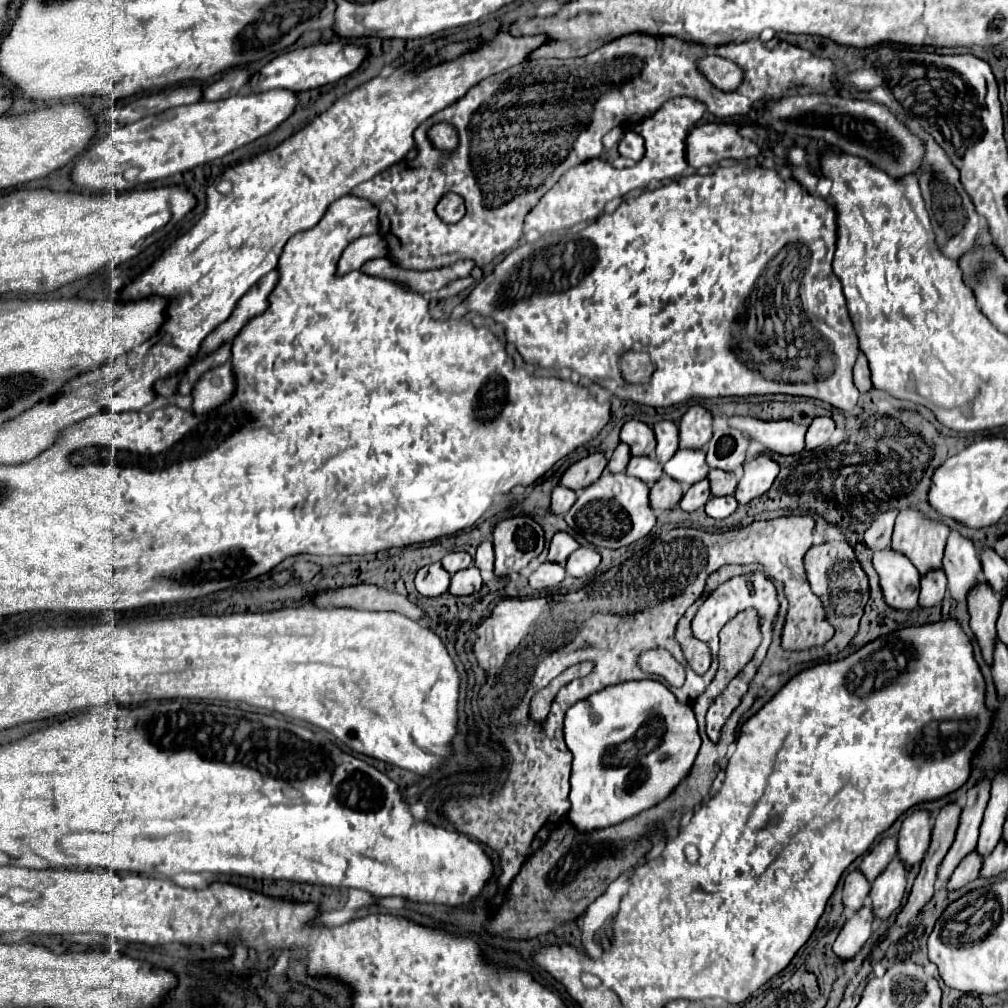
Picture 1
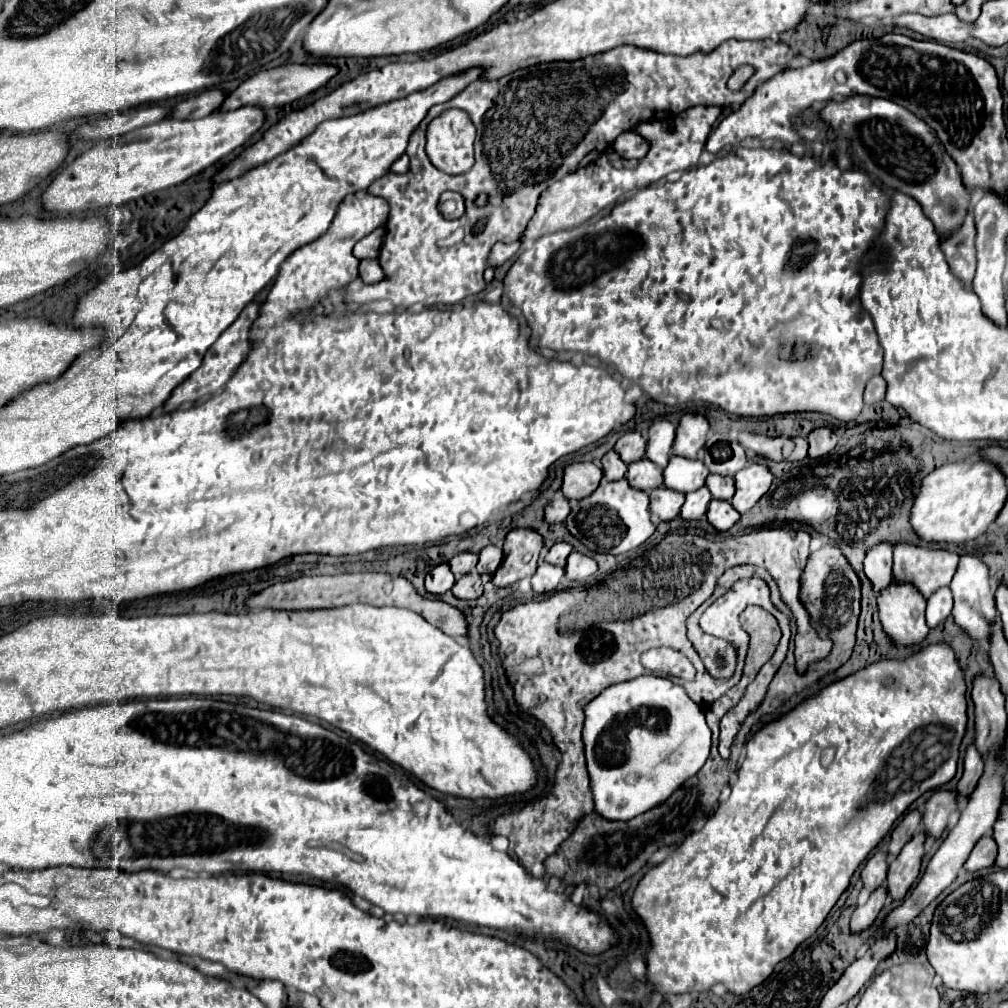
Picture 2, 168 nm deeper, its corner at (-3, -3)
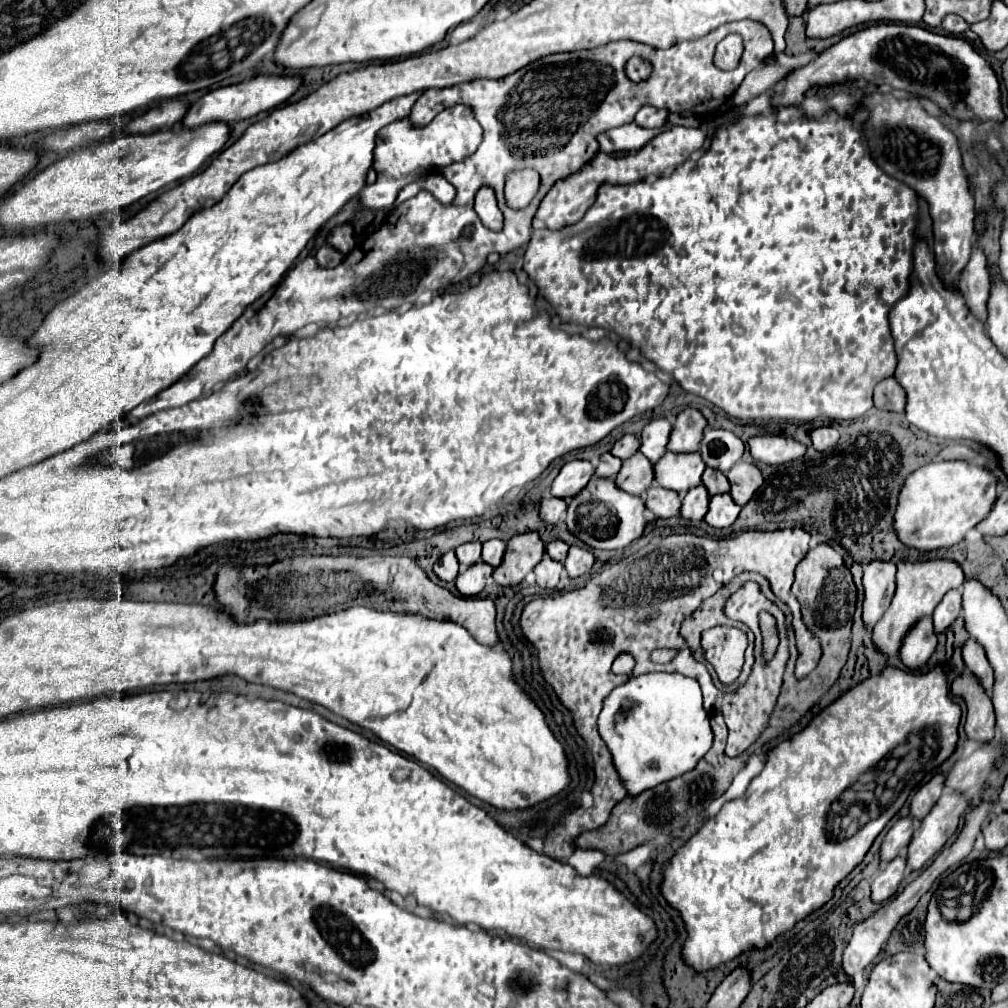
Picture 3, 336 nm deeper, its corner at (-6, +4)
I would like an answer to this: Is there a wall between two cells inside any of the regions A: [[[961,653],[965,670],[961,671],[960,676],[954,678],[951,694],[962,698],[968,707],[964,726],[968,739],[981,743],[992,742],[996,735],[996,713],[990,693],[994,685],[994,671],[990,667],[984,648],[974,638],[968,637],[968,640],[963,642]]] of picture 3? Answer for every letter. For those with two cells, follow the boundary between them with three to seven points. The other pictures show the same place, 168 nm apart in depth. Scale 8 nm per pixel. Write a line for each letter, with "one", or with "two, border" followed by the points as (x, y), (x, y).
A: two, border (965, 669), (969, 669), (989, 692)

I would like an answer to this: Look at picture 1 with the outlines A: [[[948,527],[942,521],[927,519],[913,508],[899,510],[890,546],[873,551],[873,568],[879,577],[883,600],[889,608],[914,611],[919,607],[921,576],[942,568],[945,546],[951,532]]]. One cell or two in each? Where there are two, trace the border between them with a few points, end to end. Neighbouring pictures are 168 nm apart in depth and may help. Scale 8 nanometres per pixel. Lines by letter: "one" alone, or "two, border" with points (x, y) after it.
A: two, border (888, 547), (901, 553), (921, 575)

